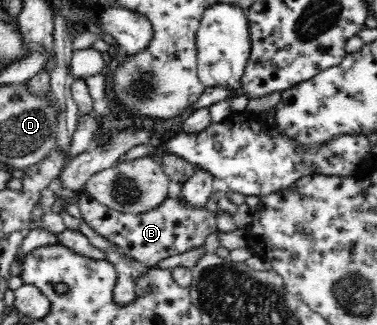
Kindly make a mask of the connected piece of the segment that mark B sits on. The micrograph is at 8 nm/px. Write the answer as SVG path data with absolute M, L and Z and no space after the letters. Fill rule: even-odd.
M87 192L78 194L77 205L81 216L95 232L109 242L121 246L146 268L155 267L166 258L181 255L191 248L201 246L205 238L216 230L213 211L206 205L191 205L181 193L167 195L156 207L139 214L119 212L94 199Z

